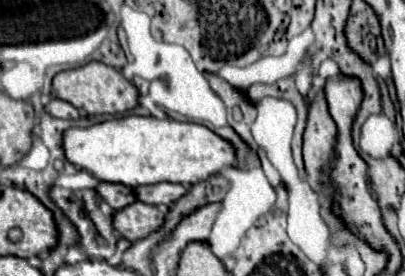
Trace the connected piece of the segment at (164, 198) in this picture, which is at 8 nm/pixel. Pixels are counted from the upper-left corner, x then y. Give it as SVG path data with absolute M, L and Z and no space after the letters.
M156 183L156 185L142 185L136 187L136 199L150 205L168 205L186 193L184 185L174 183Z

